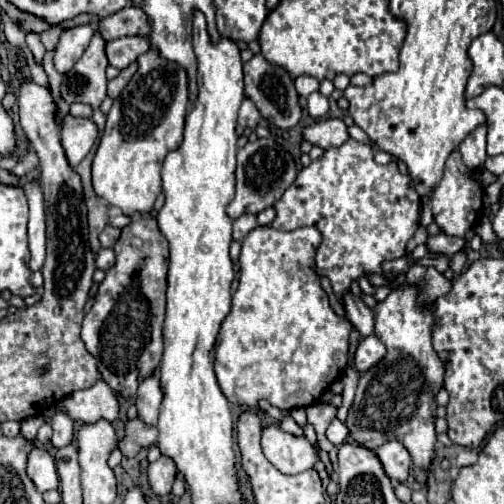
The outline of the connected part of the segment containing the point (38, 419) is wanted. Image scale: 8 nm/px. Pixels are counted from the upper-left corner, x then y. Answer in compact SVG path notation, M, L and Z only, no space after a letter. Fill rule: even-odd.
M35 415L35 417L29 417L25 421L21 421L21 435L25 435L25 439L33 441L35 435L37 435L37 429L45 423L45 419L41 415Z

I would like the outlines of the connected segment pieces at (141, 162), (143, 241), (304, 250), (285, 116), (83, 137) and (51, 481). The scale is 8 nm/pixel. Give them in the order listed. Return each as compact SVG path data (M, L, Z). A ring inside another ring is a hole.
M151 47L147 53L139 55L137 59L137 71L133 75L133 79L127 83L127 87L123 89L123 93L113 101L113 107L107 115L107 125L105 125L105 131L103 131L103 137L101 137L101 143L97 147L97 153L95 153L95 159L93 159L93 189L95 193L101 197L101 199L107 199L109 205L115 205L115 207L121 207L125 215L147 215L151 209L153 209L153 203L157 199L157 195L161 193L161 167L163 167L163 161L165 161L165 155L169 149L175 149L181 139L183 139L183 125L185 125L185 115L187 115L187 103L189 103L189 91L187 91L187 71L183 71L183 67L179 67L177 63L171 63L167 59L163 59L159 55L159 51L155 51L155 47Z
M155 217L133 219L123 227L119 241L115 243L117 263L107 271L107 277L99 285L95 305L85 315L81 339L91 355L97 357L97 369L103 375L103 381L123 397L133 397L137 385L143 377L159 367L163 357L163 319L165 319L165 293L167 293L167 239L161 235Z
M255 227L241 247L241 277L233 295L231 313L221 323L215 345L217 381L229 403L257 409L259 399L267 399L279 409L307 407L321 399L321 395L337 381L349 359L349 333L353 325L339 317L327 293L321 287L321 277L315 267L315 251L323 237L315 227L301 227L295 231L279 231L275 227Z
M255 55L251 61L247 61L243 65L243 73L245 73L245 95L257 105L263 119L273 123L275 127L281 127L283 131L287 131L289 127L295 127L299 123L299 119L301 119L301 107L297 103L299 95L295 91L293 79L289 77L287 71L267 63L263 55Z
M71 113L65 115L63 129L61 129L61 145L71 167L79 165L85 155L95 145L99 129L91 117L73 117Z
M35 447L31 451L29 463L27 463L27 473L41 493L59 487L59 475L55 469L55 461L51 459L51 455L45 449Z

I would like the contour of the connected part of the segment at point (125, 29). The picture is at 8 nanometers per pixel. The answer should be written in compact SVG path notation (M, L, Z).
M127 5L125 9L105 17L99 21L99 33L105 37L105 41L127 37L127 35L139 35L149 39L151 35L151 23L147 23L147 13L141 5Z

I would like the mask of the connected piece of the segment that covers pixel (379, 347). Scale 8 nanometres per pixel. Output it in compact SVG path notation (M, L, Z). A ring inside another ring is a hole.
M377 335L363 337L355 351L355 367L361 373L369 371L369 367L373 367L375 363L379 363L379 359L383 359L383 355L387 355L387 349L383 347L383 341Z

